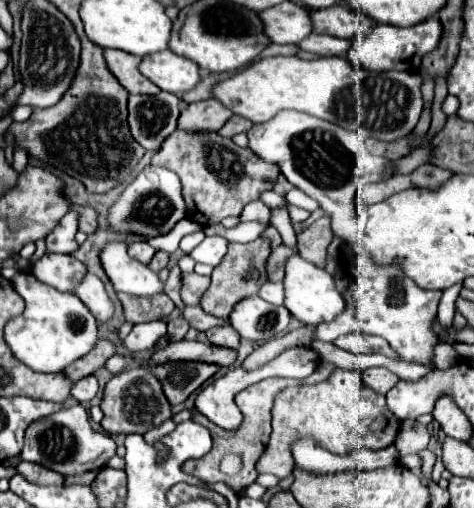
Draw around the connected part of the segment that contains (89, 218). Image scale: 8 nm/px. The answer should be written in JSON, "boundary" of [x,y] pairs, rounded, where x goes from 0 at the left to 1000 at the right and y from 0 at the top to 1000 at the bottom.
{"boundary":[[[152,404],[152,411],[169,419],[169,455],[194,463],[207,451],[207,419],[194,407],[169,407],[169,404]]]}

